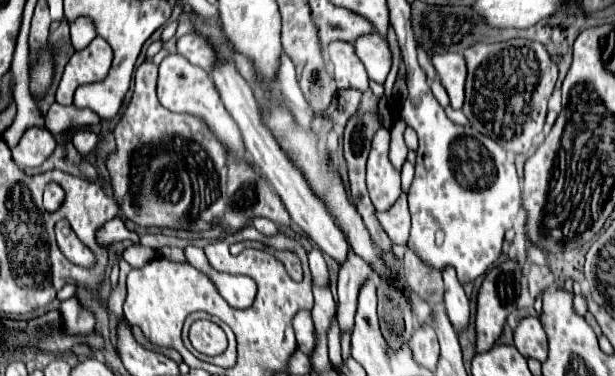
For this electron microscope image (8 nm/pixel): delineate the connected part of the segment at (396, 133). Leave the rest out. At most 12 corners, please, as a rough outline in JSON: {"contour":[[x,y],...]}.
{"contour":[[395,118],[391,126],[389,160],[401,172],[407,160],[403,132],[407,125]]}

